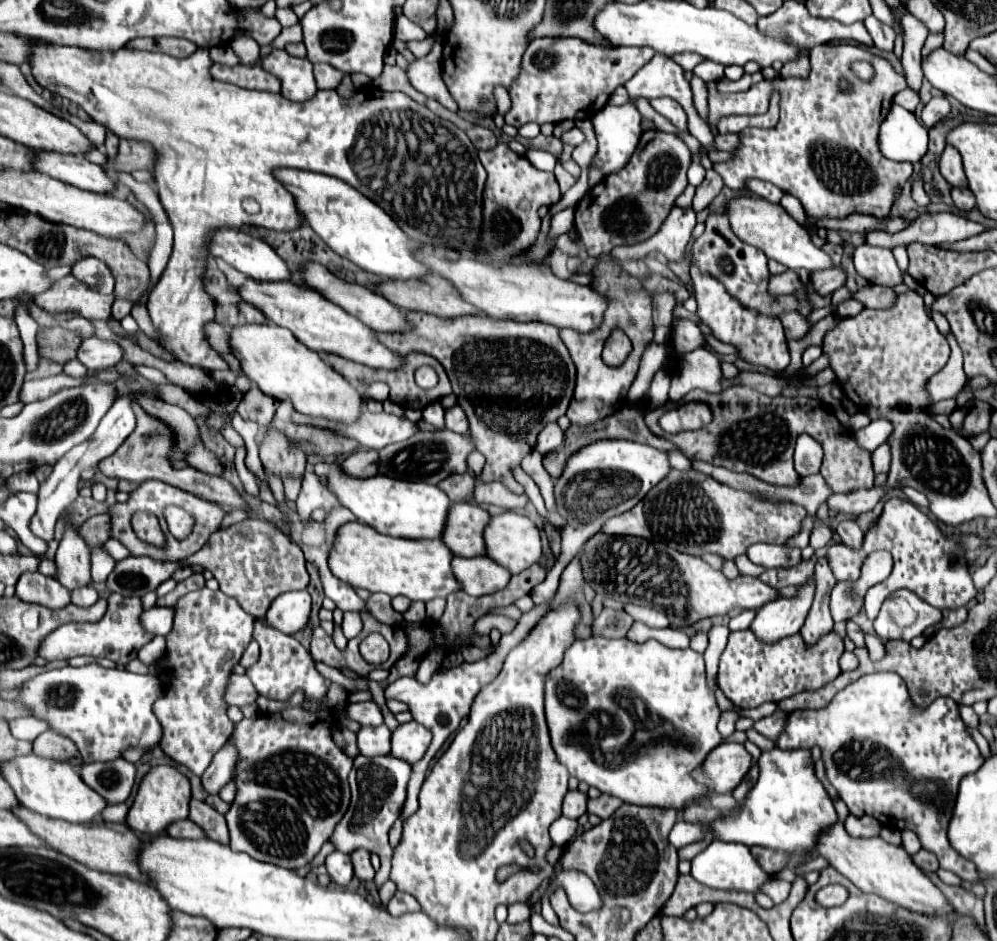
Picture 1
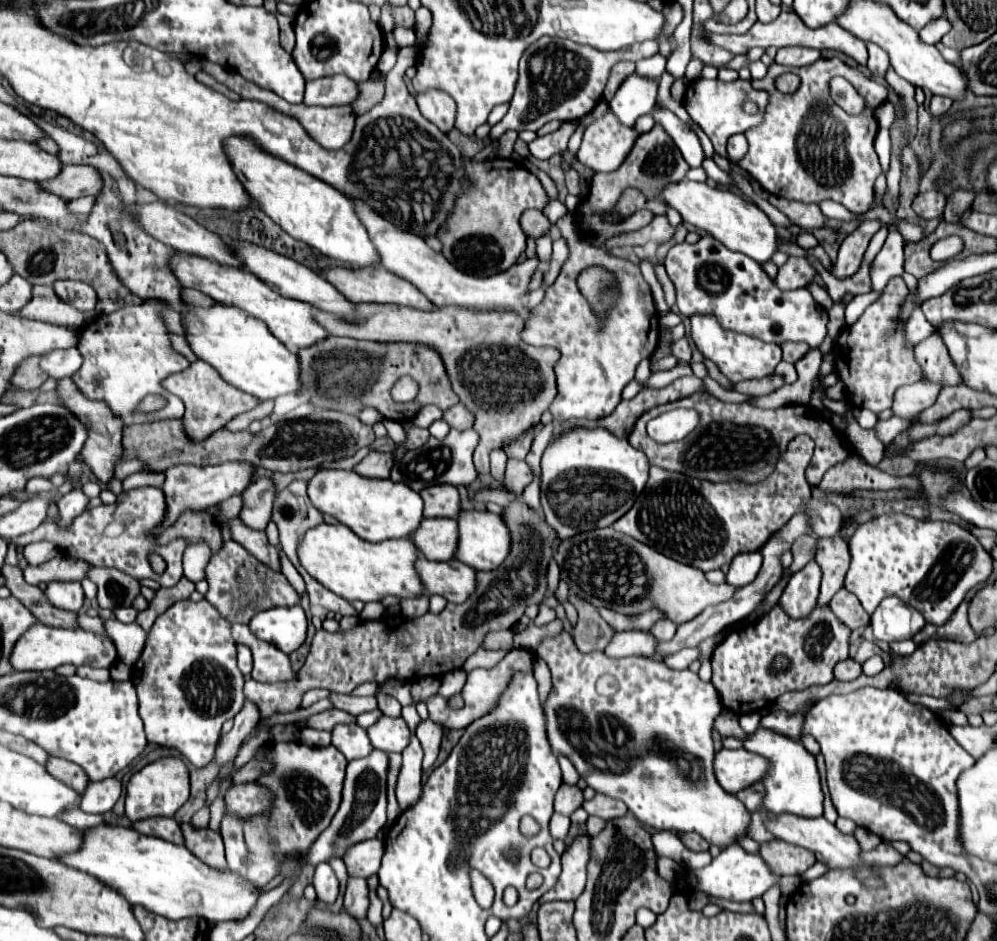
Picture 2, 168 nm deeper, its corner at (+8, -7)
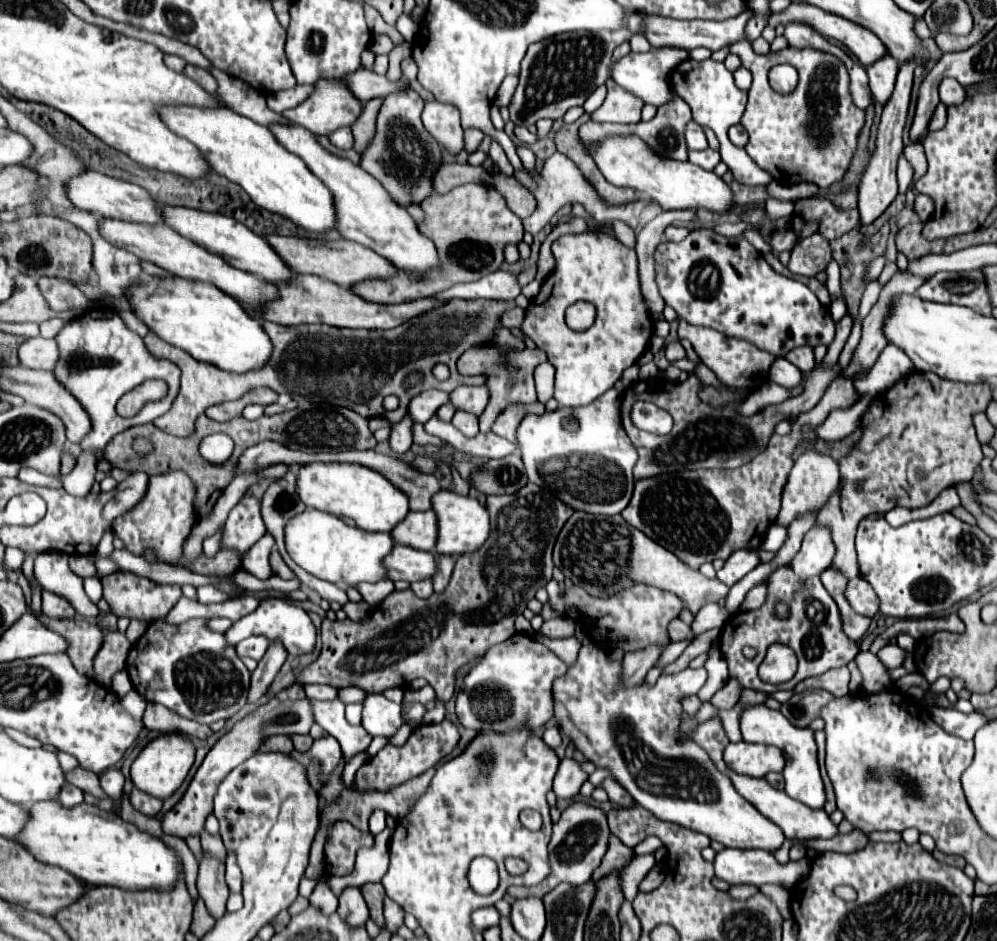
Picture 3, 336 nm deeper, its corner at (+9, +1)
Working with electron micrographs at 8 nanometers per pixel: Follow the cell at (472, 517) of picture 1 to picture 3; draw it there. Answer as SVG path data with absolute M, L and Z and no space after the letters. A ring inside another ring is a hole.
M432 510L408 512L408 516L394 526L390 536L396 544L412 546L416 550L432 550L438 536L436 518Z

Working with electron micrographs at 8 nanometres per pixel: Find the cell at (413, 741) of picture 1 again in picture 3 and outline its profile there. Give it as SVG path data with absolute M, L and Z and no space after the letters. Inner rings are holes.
M366 694L362 702L362 726L372 736L394 736L404 724L400 714L400 704L394 704L382 694Z

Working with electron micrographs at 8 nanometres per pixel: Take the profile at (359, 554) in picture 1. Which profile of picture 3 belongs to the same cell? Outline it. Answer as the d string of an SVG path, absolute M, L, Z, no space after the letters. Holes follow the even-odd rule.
M306 508L302 514L290 518L284 526L286 550L290 558L314 574L340 586L356 586L358 582L378 582L386 578L382 558L392 548L392 536L388 532L366 532L356 526L348 526L334 514L326 514L314 508Z

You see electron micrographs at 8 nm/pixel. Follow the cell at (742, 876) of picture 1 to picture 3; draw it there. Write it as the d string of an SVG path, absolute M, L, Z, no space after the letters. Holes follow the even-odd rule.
M724 848L716 854L714 860L716 876L730 882L730 884L778 884L778 886L795 886L802 878L806 878L811 870L811 860L805 857L799 861L789 861L786 865L780 865L776 858L766 850L740 850L740 848Z

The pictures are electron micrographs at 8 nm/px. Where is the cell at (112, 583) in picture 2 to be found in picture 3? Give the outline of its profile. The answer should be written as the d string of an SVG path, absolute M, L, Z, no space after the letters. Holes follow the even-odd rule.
M70 556L68 564L70 564L70 570L72 570L74 574L82 576L82 578L86 578L86 576L94 576L94 574L96 574L96 566L90 564L84 556Z

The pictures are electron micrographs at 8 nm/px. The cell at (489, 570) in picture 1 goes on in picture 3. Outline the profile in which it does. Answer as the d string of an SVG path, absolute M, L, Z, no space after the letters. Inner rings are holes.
M394 544L390 554L384 558L386 578L390 580L422 580L432 578L436 572L436 560L430 552L422 552L404 544Z

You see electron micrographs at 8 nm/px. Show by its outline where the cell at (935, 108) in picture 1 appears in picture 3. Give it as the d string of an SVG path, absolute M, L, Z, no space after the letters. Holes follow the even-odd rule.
M944 78L942 84L940 84L940 100L946 106L962 104L966 100L966 88L960 86L954 78Z

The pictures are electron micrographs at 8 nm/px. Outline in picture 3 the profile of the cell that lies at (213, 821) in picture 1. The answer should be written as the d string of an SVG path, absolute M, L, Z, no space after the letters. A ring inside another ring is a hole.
M204 856L200 862L198 872L198 892L204 900L210 916L216 920L226 914L226 898L228 898L228 886L224 880L224 864L220 864L214 858Z

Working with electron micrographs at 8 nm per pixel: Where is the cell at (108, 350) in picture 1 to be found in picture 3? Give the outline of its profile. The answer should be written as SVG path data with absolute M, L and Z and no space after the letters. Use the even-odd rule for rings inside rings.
M42 336L28 338L18 348L20 366L34 368L34 370L52 370L54 362L58 360L58 346L54 340L46 340Z

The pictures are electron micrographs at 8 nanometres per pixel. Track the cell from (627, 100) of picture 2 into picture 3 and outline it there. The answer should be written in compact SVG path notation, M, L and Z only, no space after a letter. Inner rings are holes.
M670 46L654 48L650 52L630 52L624 58L620 58L618 62L614 62L612 80L616 84L620 84L622 88L630 90L632 94L640 96L644 102L650 102L658 108L658 106L664 106L664 104L670 102L672 94L670 94L670 86L668 86L668 76L686 58L688 58L688 50L670 48Z

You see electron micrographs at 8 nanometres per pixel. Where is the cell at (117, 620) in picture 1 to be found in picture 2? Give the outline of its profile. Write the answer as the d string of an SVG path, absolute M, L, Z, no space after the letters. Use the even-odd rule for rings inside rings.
M43 624L31 626L23 638L15 644L15 650L11 654L11 666L15 670L55 670L61 664L87 664L87 666L97 666L97 668L111 668L113 662L117 660L117 650L109 634L93 634L81 628L75 630L65 630L65 628L51 628Z

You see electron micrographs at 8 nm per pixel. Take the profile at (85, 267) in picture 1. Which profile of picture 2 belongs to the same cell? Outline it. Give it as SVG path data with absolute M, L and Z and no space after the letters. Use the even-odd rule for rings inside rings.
M59 280L59 282L53 284L53 288L59 294L59 298L63 298L63 302L67 302L69 306L75 306L75 308L79 308L83 312L95 310L97 294L85 282L79 282L79 280Z

